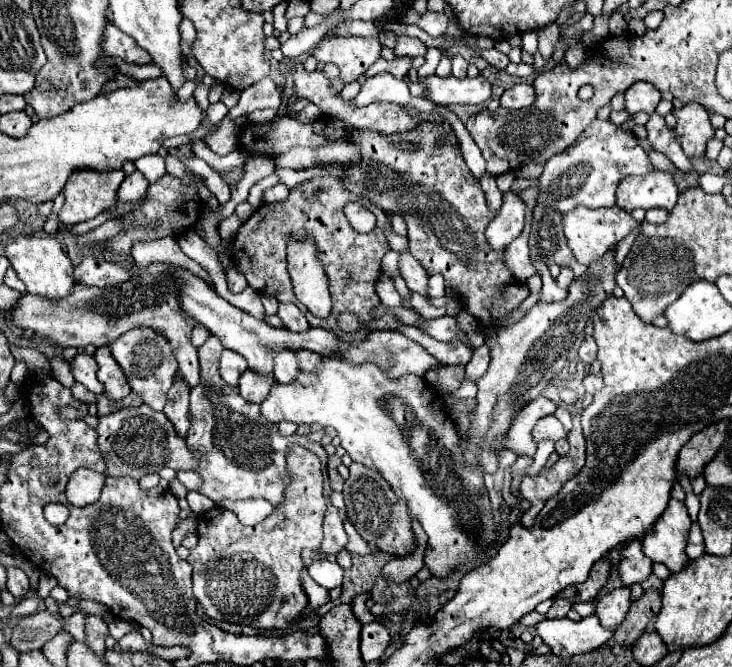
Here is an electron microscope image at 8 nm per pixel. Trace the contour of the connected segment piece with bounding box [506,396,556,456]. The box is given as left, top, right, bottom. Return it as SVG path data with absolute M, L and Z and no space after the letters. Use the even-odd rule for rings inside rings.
M544 396L530 400L526 406L516 412L512 424L506 432L506 448L512 450L516 456L534 456L536 454L536 440L532 438L532 428L536 422L556 410L556 404ZM528 444L528 446L518 446Z

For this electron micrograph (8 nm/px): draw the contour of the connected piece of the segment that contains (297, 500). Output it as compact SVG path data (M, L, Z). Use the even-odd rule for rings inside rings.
M294 446L288 456L292 484L280 508L256 526L244 526L236 514L212 508L198 516L198 546L190 550L188 562L194 566L194 598L214 620L254 626L260 630L288 628L306 608L308 598L300 586L302 548L318 552L322 542L322 520L326 500L322 494L320 460L306 448Z

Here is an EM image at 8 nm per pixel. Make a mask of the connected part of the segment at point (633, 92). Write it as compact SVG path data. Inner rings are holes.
M636 82L626 90L626 110L630 114L646 112L652 114L660 102L660 92L654 88L654 84L648 82Z

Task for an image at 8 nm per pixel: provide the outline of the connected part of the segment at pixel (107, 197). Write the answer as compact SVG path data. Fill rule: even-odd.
M122 170L72 172L64 186L66 204L60 210L62 224L78 224L98 216L116 202L116 192L124 180Z

